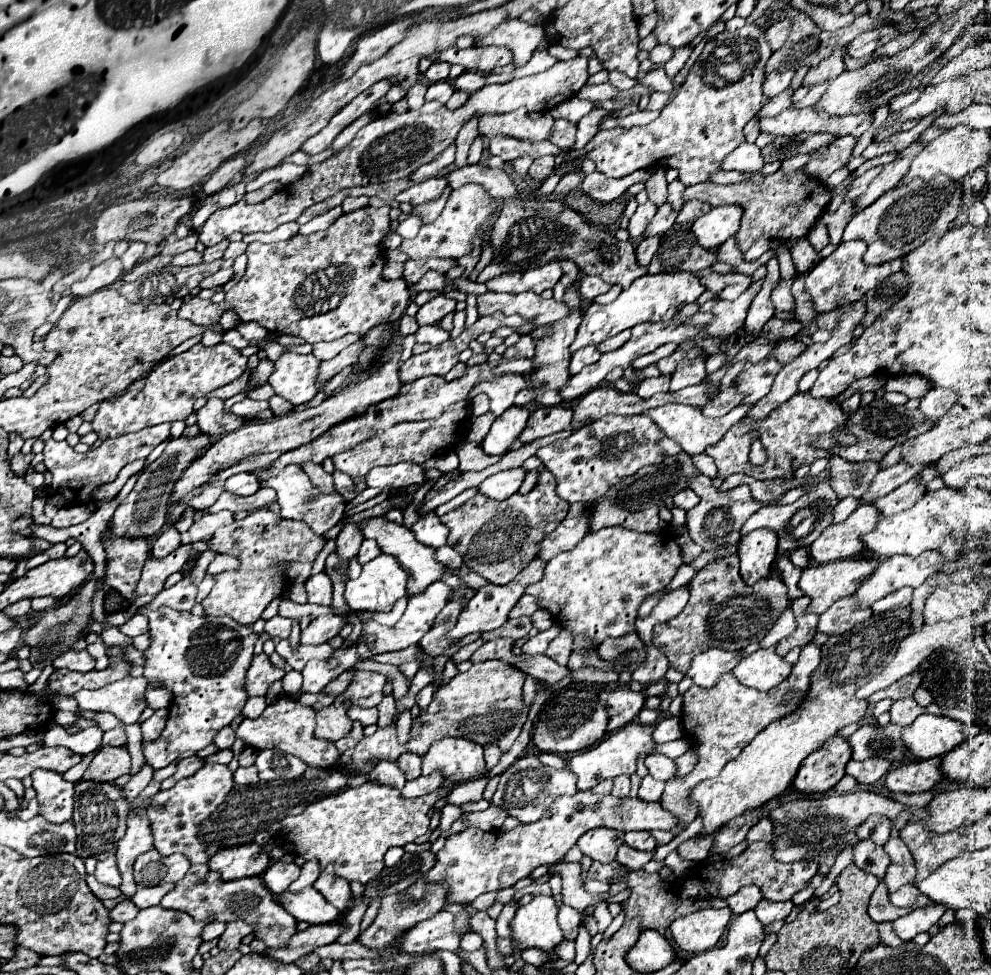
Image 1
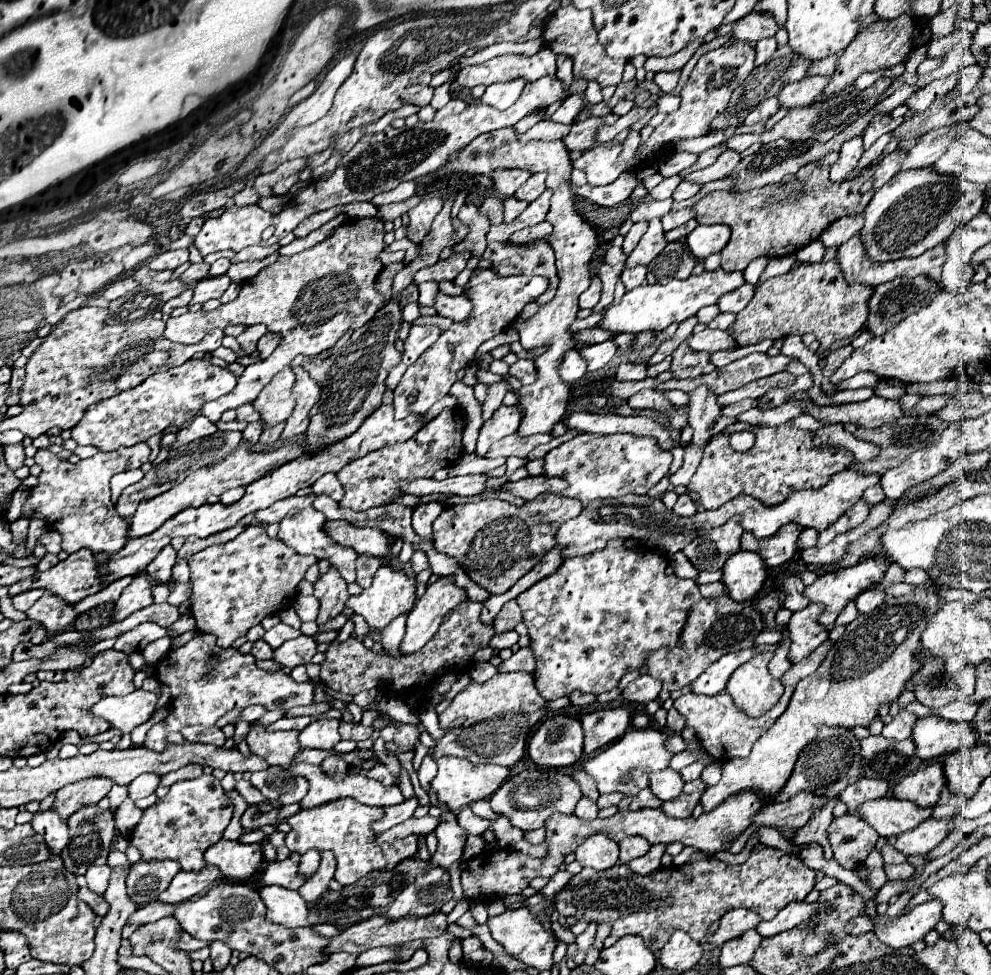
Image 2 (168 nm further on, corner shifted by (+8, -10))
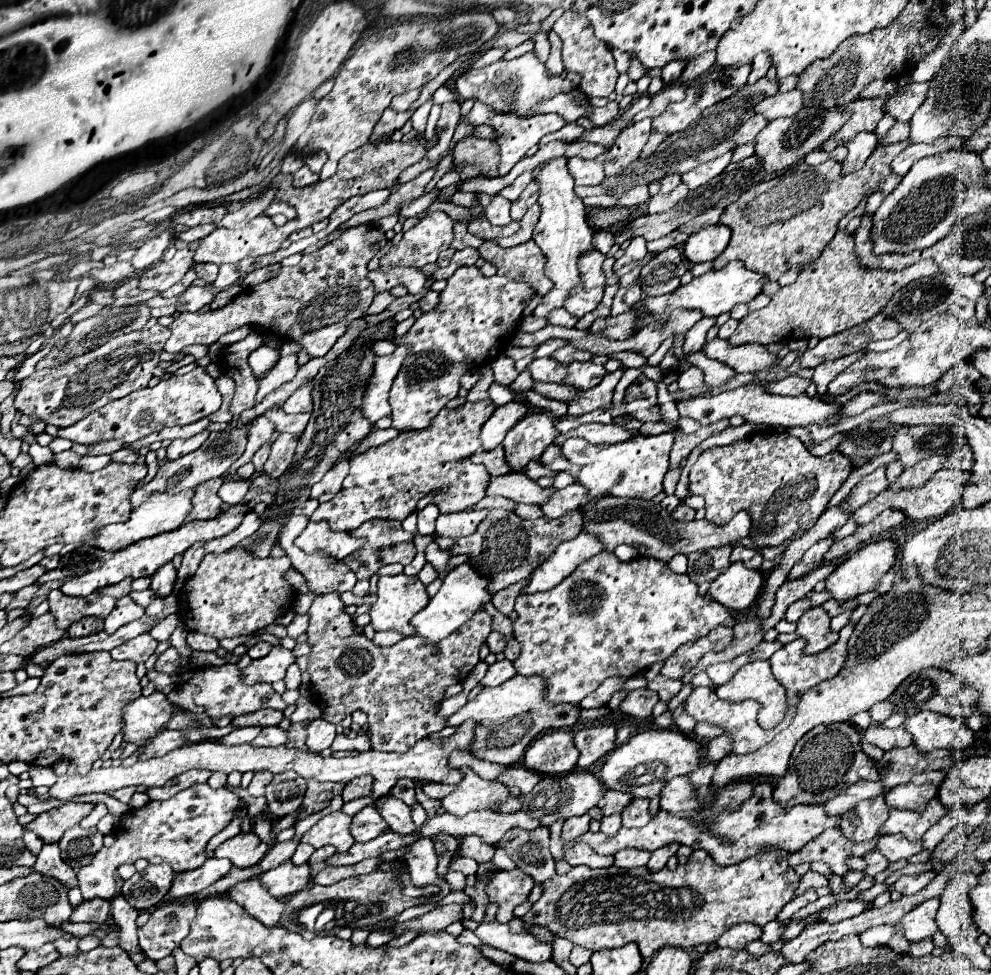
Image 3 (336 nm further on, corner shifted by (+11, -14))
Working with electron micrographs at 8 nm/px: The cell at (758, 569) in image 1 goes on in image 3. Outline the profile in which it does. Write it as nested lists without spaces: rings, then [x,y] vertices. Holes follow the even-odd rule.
[[[734,562],[710,584],[708,596],[724,608],[742,612],[758,598],[762,582],[764,580],[758,570],[750,570],[744,564]]]

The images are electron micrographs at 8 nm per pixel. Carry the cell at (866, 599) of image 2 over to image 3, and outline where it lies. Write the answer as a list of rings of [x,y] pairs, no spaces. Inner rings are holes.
[[[830,599],[821,605],[821,607],[828,612],[831,618],[846,610],[850,610],[850,608],[856,608],[856,606],[858,606],[858,604],[856,604],[856,600],[848,600],[848,602],[839,604],[834,599]]]

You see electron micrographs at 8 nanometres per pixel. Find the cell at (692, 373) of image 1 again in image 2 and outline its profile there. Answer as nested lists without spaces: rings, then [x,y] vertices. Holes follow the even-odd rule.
[[[681,344],[675,352],[673,352],[673,362],[669,372],[673,374],[673,378],[697,378],[701,376],[701,370],[707,366],[709,362],[709,354],[707,352],[695,352],[691,348],[687,348],[687,344]]]

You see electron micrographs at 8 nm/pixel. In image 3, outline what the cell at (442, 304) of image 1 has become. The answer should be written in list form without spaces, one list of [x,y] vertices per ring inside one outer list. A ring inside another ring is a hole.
[[[396,348],[392,356],[382,356],[374,360],[374,372],[368,380],[362,404],[362,414],[370,420],[370,424],[376,424],[380,418],[390,416],[392,408],[388,404],[388,392],[392,380],[396,378],[396,372],[400,370],[400,364],[404,362],[404,356],[404,348]]]

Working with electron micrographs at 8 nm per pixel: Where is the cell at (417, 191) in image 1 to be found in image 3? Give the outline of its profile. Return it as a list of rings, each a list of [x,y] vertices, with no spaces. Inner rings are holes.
[[[432,212],[422,218],[412,230],[404,232],[402,240],[380,258],[380,270],[388,272],[398,266],[422,268],[424,264],[436,262],[438,254],[446,250],[454,238],[454,222],[444,212]]]

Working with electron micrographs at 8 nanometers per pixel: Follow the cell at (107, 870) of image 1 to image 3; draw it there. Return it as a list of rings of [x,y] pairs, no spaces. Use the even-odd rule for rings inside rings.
[[[196,784],[172,796],[170,800],[148,802],[146,806],[138,810],[130,810],[122,814],[114,846],[102,848],[100,852],[96,852],[92,862],[88,866],[82,866],[76,874],[80,882],[82,898],[84,900],[94,900],[94,898],[112,900],[116,896],[118,866],[134,864],[138,858],[144,858],[150,864],[166,862],[172,866],[174,872],[200,868],[200,864],[204,864],[206,860],[204,850],[206,850],[208,840],[216,836],[224,826],[230,824],[238,802],[240,798],[228,788],[214,790],[208,784]]]

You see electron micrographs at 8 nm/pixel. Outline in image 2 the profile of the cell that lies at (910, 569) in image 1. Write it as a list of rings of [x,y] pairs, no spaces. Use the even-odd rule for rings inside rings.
[[[891,562],[891,564],[889,564],[889,568],[887,568],[887,572],[885,572],[885,576],[883,576],[883,580],[881,580],[881,582],[879,582],[875,588],[879,588],[879,586],[899,584],[899,582],[903,582],[903,576],[905,576],[903,568],[899,568],[899,564]]]

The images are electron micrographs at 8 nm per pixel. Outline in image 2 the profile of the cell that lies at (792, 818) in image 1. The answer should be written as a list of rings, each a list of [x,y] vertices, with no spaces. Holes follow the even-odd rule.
[[[879,798],[863,802],[857,808],[857,816],[867,820],[879,836],[899,836],[931,816],[933,808],[919,808],[909,800],[899,798]]]

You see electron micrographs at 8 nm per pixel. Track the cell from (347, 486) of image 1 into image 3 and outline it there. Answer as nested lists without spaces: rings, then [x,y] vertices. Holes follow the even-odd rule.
[[[340,460],[340,462],[332,468],[332,472],[324,474],[324,478],[312,486],[312,494],[310,494],[310,496],[316,498],[318,502],[332,500],[332,498],[340,492],[342,480],[344,480],[346,474],[348,474],[348,460]]]

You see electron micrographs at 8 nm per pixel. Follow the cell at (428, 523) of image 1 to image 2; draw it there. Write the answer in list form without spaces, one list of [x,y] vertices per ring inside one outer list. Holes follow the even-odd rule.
[[[429,502],[429,504],[421,504],[413,510],[413,530],[417,532],[417,536],[423,542],[431,542],[433,534],[431,534],[431,524],[433,520],[441,514],[443,506],[439,502]]]

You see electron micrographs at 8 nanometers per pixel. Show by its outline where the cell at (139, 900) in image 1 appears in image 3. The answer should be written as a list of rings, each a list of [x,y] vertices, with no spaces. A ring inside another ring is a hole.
[[[208,858],[200,868],[190,870],[182,876],[176,876],[170,888],[168,896],[194,896],[200,890],[212,886],[220,878],[224,878],[234,864],[230,860],[218,860],[218,858]]]

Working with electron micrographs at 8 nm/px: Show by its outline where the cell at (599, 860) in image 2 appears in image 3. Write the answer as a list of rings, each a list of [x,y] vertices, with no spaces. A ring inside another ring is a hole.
[[[578,842],[564,848],[564,858],[570,866],[588,866],[588,868],[608,868],[614,864],[614,856],[600,856],[588,844]]]

